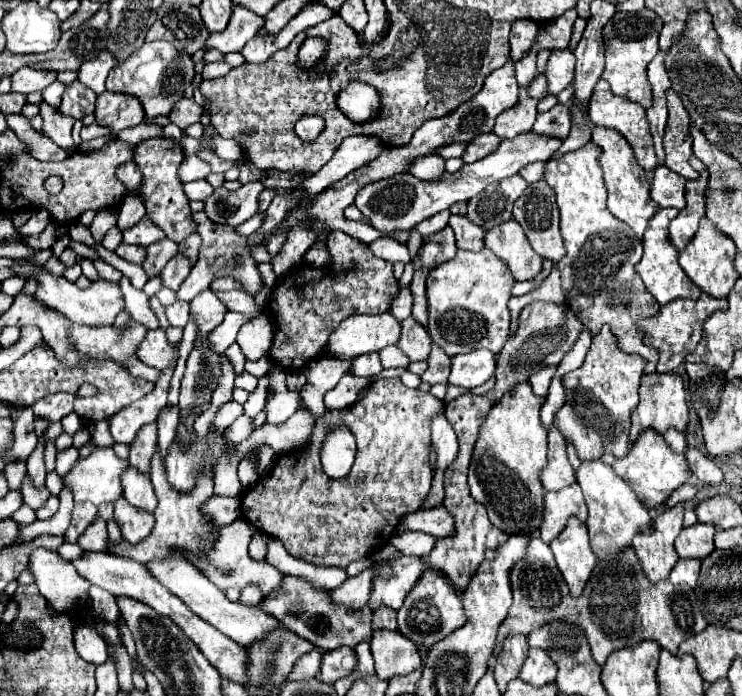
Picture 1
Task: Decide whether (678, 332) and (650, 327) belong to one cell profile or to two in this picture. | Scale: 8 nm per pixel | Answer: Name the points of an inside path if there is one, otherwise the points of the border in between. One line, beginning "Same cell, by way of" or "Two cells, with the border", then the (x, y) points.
Same cell, by way of (665, 328)

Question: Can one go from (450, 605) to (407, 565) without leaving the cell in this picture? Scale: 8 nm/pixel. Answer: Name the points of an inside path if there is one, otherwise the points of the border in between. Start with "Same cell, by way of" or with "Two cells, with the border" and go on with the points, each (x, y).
Two cells, with the border (397, 613), (404, 605), (408, 594), (417, 586), (424, 572), (436, 571), (437, 575), (443, 576)

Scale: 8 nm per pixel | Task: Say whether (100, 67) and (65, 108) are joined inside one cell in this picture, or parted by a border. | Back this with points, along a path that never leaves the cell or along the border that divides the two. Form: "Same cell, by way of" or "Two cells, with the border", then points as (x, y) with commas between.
Two cells, with the border (78, 80), (82, 84), (84, 84), (84, 86), (91, 88), (97, 95)

